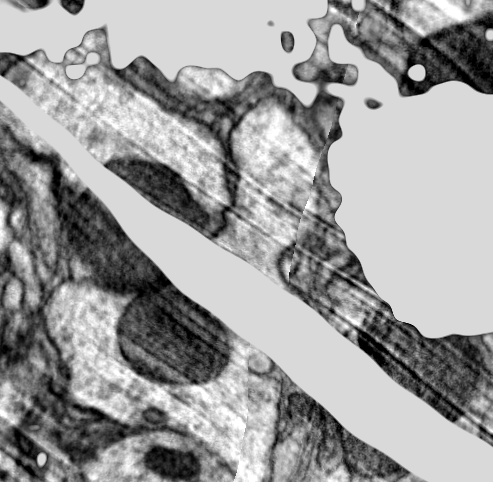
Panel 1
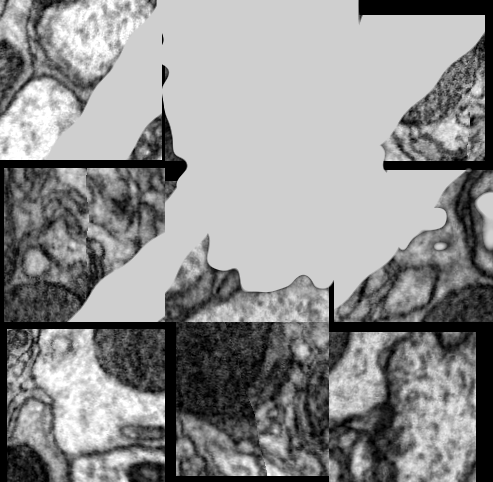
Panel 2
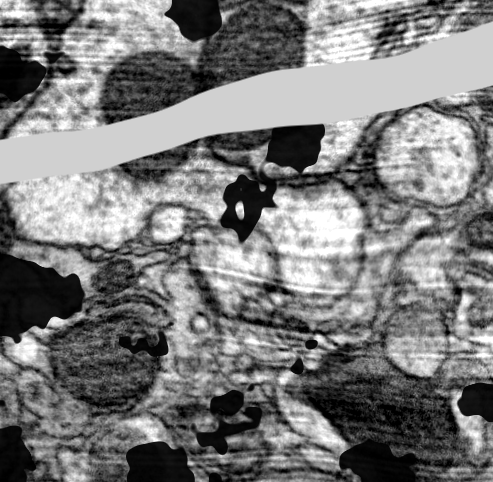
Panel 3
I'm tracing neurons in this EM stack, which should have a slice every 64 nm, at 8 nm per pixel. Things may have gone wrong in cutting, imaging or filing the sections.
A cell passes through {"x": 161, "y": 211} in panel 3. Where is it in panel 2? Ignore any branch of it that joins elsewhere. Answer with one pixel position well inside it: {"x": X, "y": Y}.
{"x": 414, "y": 287}

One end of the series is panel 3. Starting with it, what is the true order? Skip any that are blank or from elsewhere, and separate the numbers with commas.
3, 1, 2

